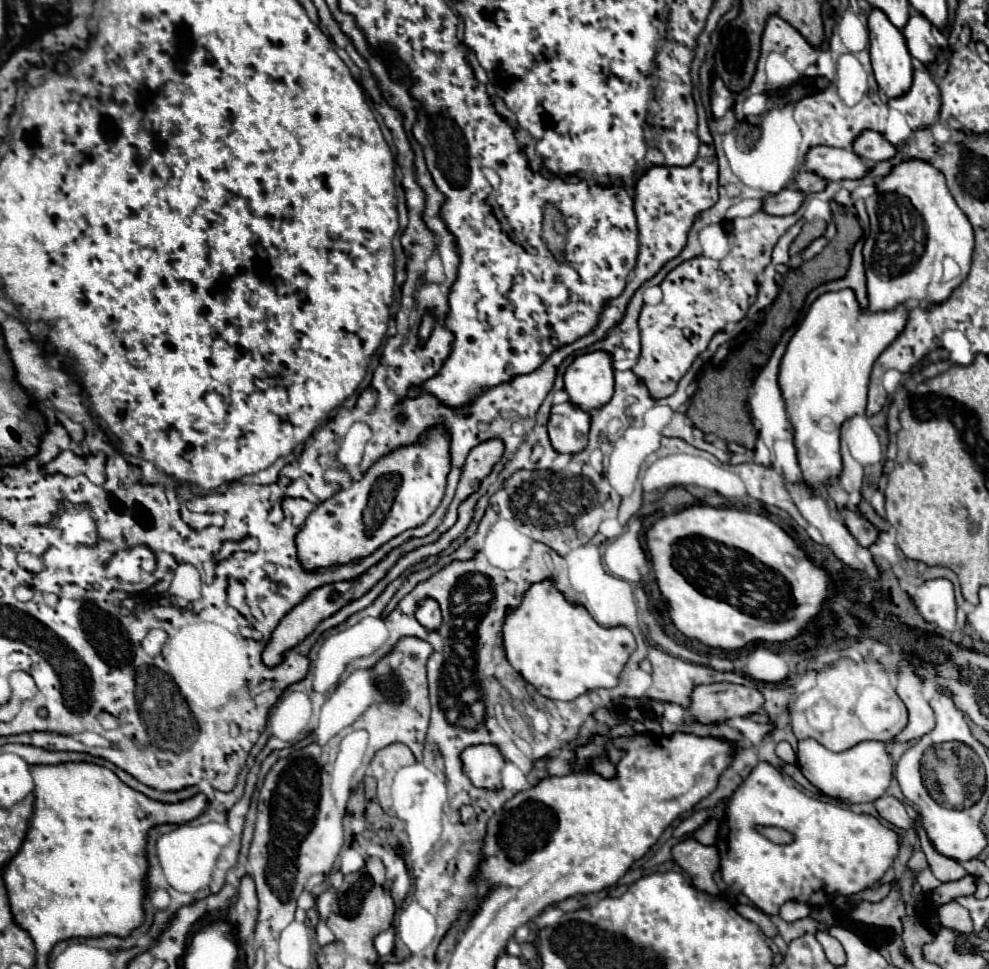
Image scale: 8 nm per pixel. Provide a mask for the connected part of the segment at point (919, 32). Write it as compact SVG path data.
M912 12L906 26L902 28L902 34L906 38L910 54L916 60L920 60L922 64L934 62L936 52L938 52L938 44L936 44L934 36L932 36L930 22L926 22L926 18L922 18L922 14Z

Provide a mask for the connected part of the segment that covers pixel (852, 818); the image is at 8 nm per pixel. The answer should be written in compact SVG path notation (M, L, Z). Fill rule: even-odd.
M758 762L752 774L744 780L742 788L732 794L724 826L728 830L728 838L724 848L726 852L720 854L719 870L722 880L728 886L728 902L734 904L738 894L744 894L768 916L778 914L780 906L788 900L808 906L828 906L836 894L852 896L868 890L884 876L900 850L898 834L892 828L884 826L878 818L870 814L854 814L849 806L838 801L806 796L800 788L788 784L782 772L776 770L770 762ZM758 824L784 828L794 836L794 840L788 846L774 844L756 832Z

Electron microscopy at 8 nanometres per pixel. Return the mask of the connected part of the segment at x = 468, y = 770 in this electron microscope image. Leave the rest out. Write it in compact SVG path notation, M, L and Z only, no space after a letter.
M494 744L468 746L462 752L462 770L476 788L502 790L500 770L504 768L504 764L506 760Z

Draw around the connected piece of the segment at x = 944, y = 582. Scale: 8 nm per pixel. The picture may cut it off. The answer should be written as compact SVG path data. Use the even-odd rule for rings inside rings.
M934 578L934 580L926 580L916 588L917 599L912 599L918 602L916 606L920 608L920 614L924 616L926 622L934 622L938 624L942 630L956 630L956 600L954 600L954 586L948 578Z

